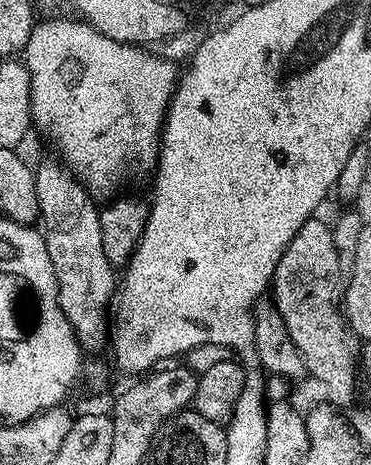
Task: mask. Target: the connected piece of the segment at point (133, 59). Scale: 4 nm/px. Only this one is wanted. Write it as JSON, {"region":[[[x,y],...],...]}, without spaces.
{"region":[[[48,17],[48,20],[37,22],[36,28],[32,30],[32,36],[30,37],[30,41],[26,45],[26,49],[22,53],[23,62],[28,65],[28,72],[32,74],[32,80],[30,81],[30,109],[32,110],[32,122],[34,124],[35,130],[40,130],[42,134],[49,135],[52,138],[52,143],[54,146],[60,150],[59,158],[62,160],[63,166],[67,168],[67,170],[71,171],[73,175],[76,176],[77,179],[80,180],[81,183],[84,184],[84,188],[88,191],[88,194],[95,197],[97,200],[104,201],[109,198],[113,193],[111,191],[116,191],[120,186],[123,185],[127,179],[132,179],[135,175],[148,175],[151,176],[153,172],[155,172],[156,164],[160,158],[160,140],[162,138],[162,132],[164,129],[164,120],[168,114],[168,106],[172,103],[172,94],[176,91],[176,85],[178,82],[178,70],[176,71],[176,67],[172,63],[167,63],[164,59],[159,59],[156,55],[151,55],[151,50],[145,49],[140,45],[129,45],[127,43],[119,43],[118,41],[111,39],[110,37],[106,37],[103,35],[101,31],[98,29],[94,29],[90,26],[89,23],[81,21],[79,18],[71,17],[72,19],[52,19],[56,17]]]}

